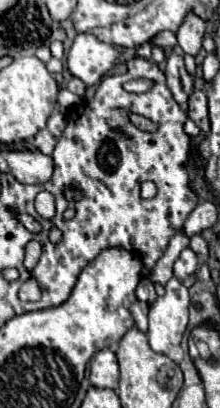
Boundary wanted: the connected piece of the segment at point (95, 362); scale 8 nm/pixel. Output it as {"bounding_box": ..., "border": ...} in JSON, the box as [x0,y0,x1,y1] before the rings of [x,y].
{"bounding_box":[90,348,118,388],"border":[[[108,348],[96,352],[90,360],[90,384],[98,388],[118,388],[118,360]]]}

